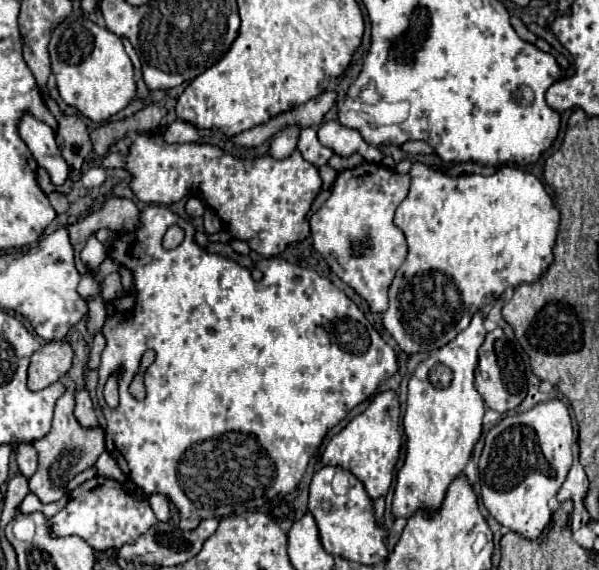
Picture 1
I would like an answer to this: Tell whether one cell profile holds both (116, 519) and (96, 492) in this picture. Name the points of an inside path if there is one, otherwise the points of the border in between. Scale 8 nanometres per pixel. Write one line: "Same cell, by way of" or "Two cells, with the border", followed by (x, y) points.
Same cell, by way of (113, 499)

